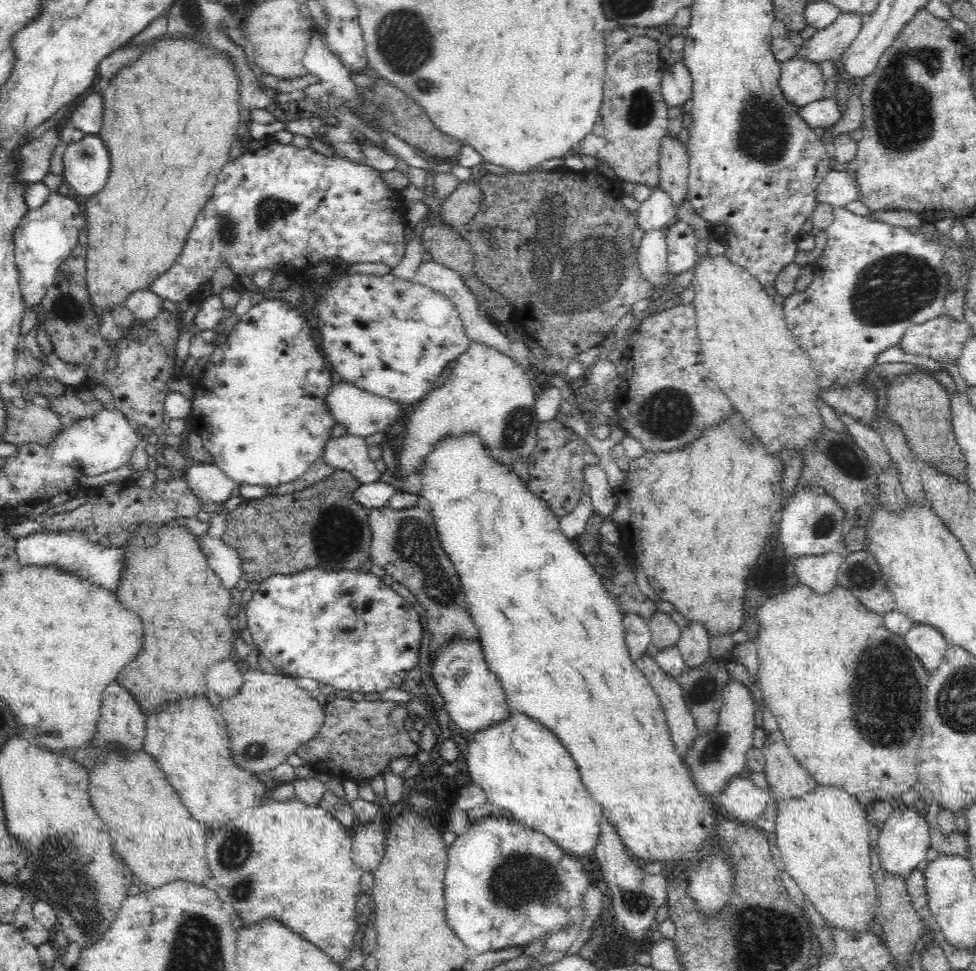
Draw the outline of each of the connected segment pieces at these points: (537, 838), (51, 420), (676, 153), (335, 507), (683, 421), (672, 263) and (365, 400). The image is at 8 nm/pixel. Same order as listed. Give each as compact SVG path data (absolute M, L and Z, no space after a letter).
M486 816L478 821L478 824L470 827L468 832L462 836L456 837L452 846L447 850L447 868L445 878L442 882L445 899L446 923L452 929L452 933L464 943L469 953L482 954L490 951L508 950L509 948L524 947L532 944L534 940L547 940L552 934L558 931L564 931L568 926L578 926L581 928L582 921L585 917L584 911L584 894L588 887L593 886L590 882L590 874L585 869L585 865L578 857L562 851L550 838L544 834L535 832L518 821L510 821L502 816Z
M35 399L28 401L26 410L20 410L8 401L6 411L8 411L8 429L1 436L4 442L17 445L34 443L49 447L65 427L56 412Z
M666 135L662 139L659 160L658 189L672 197L676 211L686 201L689 183L689 162L687 148L678 141Z
M335 469L328 478L300 492L244 499L229 512L223 534L223 541L239 554L242 579L260 583L270 574L294 574L310 566L320 566L322 570L360 570L368 562L371 538L368 509L352 499L354 490L360 486L350 472Z
M686 302L650 316L644 314L621 343L627 370L621 389L613 399L615 410L620 429L638 440L646 452L665 453L683 449L700 438L704 430L724 424L734 414L730 399L720 392L704 367L696 313L695 306Z
M675 219L665 229L667 259L672 276L688 270L696 262L696 248L699 240L686 222Z
M343 381L330 388L329 394L324 396L324 403L332 419L346 429L346 434L361 437L363 440L371 434L385 433L386 429L394 428L398 412L402 410L402 406L391 398L368 393Z

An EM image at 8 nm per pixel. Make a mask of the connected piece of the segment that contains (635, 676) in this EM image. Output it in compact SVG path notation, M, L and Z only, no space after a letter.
M463 434L459 437L442 439L430 451L423 464L424 466L421 466L419 470L420 482L422 482L420 500L430 509L436 523L440 544L458 570L458 576L460 576L460 582L462 582L462 588L466 594L466 606L480 634L478 641L484 653L484 662L501 684L511 712L536 719L538 723L556 734L556 738L566 746L566 750L570 752L570 756L574 758L574 762L580 770L580 778L582 778L584 786L588 789L591 797L602 807L603 817L615 829L620 841L633 860L650 859L651 862L661 863L664 867L663 873L669 875L669 879L685 876L690 901L695 903L698 913L702 913L704 917L713 917L722 912L722 908L730 902L730 898L736 892L734 884L736 871L734 871L734 865L730 863L730 859L726 859L726 852L723 853L720 849L715 850L713 847L715 828L717 827L716 811L714 811L716 802L700 794L691 779L685 760L681 755L676 754L678 750L674 741L671 740L665 712L658 695L628 654L623 614L620 613L619 608L614 604L614 599L602 585L593 565L560 531L559 517L546 507L546 503L531 494L527 490L527 484L522 482L515 473L510 472L508 467L496 464L488 456L488 452L482 447L480 439L478 439L478 435Z

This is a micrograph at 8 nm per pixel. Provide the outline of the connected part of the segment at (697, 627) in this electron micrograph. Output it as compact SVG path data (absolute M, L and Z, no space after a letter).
M688 624L682 630L676 645L686 668L697 669L708 660L709 642L709 633L702 624Z

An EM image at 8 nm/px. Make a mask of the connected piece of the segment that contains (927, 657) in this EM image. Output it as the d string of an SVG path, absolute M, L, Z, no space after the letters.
M915 625L904 639L910 651L926 669L928 676L942 664L947 644L940 631L932 626Z

